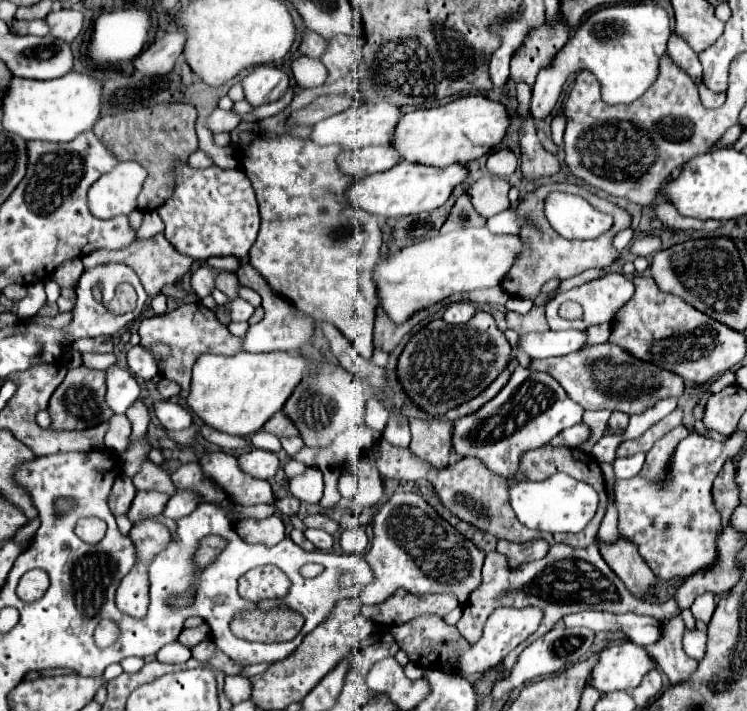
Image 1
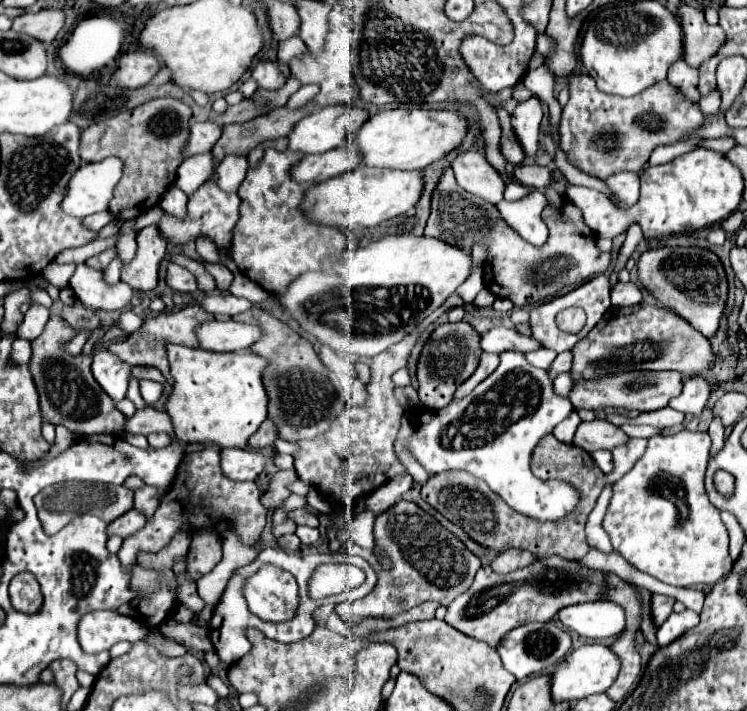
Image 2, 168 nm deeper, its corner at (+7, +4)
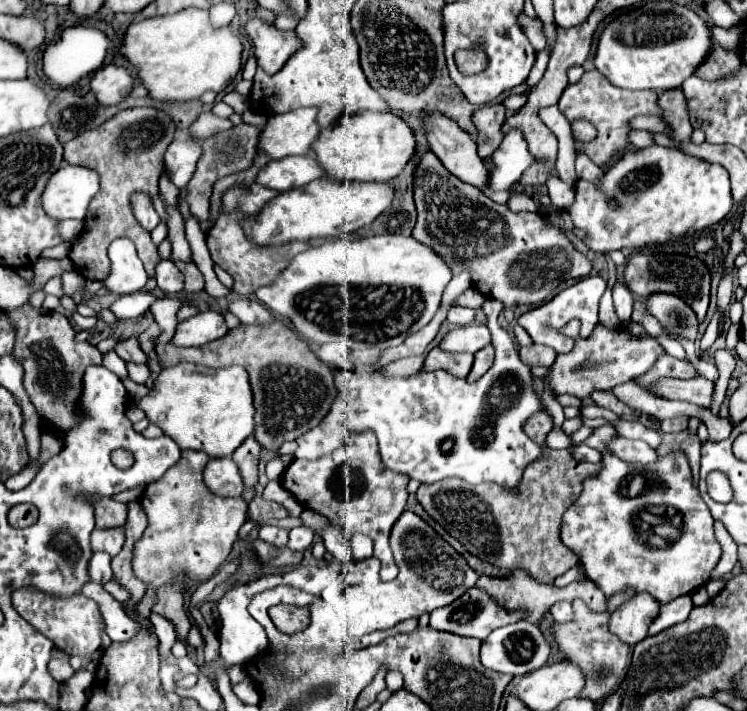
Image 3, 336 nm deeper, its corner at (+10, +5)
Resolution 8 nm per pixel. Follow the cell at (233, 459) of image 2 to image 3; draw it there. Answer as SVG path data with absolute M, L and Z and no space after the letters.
M230 456L212 458L204 470L204 482L218 496L238 496L244 490L242 474Z

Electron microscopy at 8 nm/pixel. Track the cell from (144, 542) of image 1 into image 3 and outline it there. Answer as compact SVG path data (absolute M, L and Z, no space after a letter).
M184 450L180 460L176 462L176 466L168 468L168 472L150 484L150 488L144 490L144 494L140 496L140 504L144 506L146 514L148 514L148 528L144 532L144 536L136 542L134 546L134 572L140 580L148 582L148 590L144 594L144 598L132 606L126 608L126 614L130 618L146 618L150 614L150 608L154 604L154 594L160 586L168 584L176 574L184 572L186 578L186 590L190 590L192 586L212 578L220 564L230 556L232 546L236 542L236 534L240 530L240 526L246 522L248 516L248 502L242 496L232 496L232 498L224 498L224 496L216 496L212 494L206 484L204 484L204 466L208 464L210 456L198 450Z

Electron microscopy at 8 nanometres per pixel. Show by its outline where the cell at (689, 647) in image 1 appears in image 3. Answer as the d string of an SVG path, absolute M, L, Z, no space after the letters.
M690 596L674 598L672 602L668 602L668 604L664 604L664 606L660 608L660 614L658 614L658 618L652 622L648 634L654 636L654 634L658 634L658 632L662 632L662 630L666 630L666 628L670 628L670 626L674 626L674 624L684 622L684 620L688 618L688 614L690 614L692 608L694 608L694 604L692 604Z

